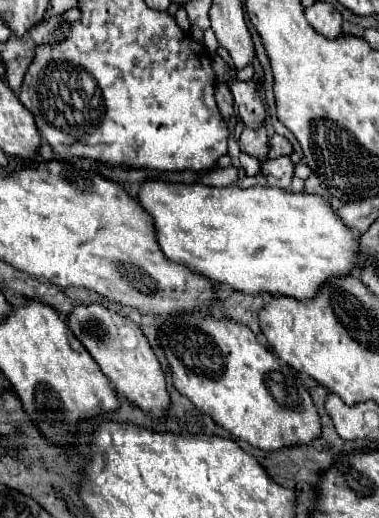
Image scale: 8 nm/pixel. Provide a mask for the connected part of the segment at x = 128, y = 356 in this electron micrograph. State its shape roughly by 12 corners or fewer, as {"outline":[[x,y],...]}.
{"outline":[[75,306],[67,324],[121,396],[151,418],[165,374],[131,320]]}

